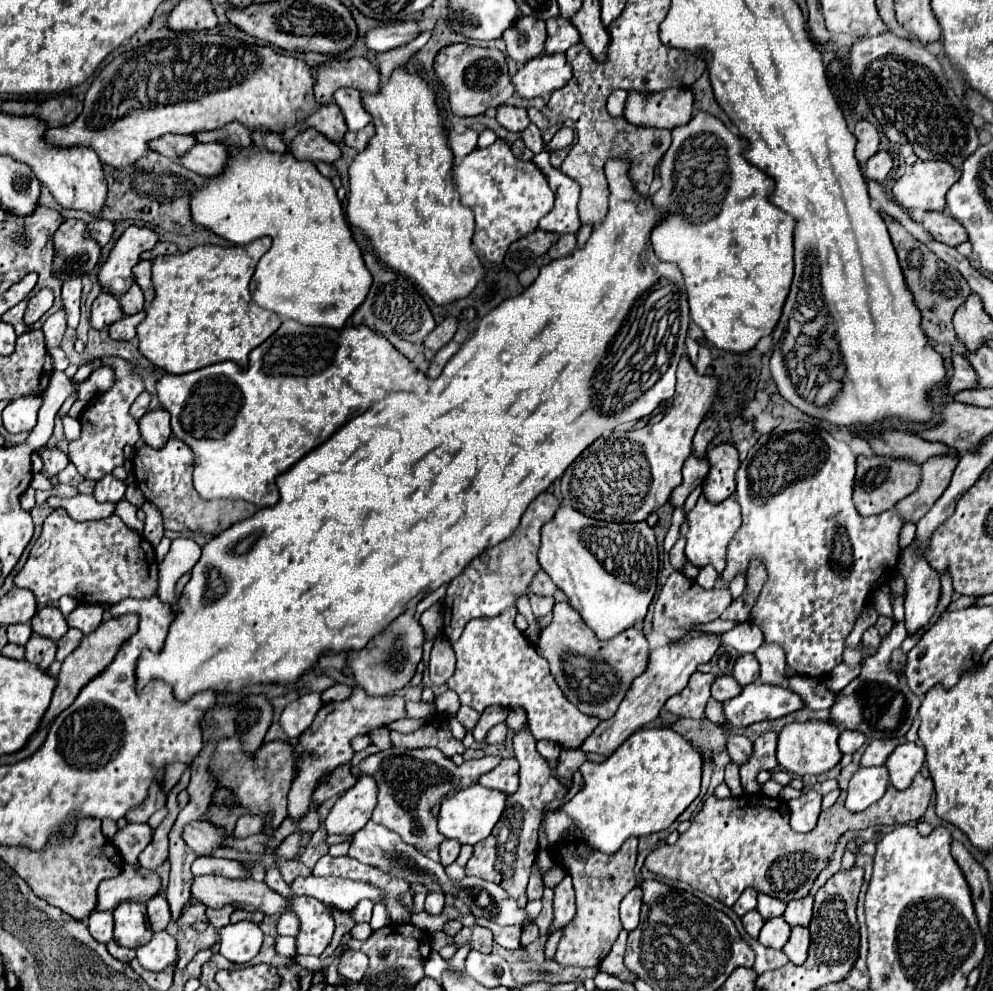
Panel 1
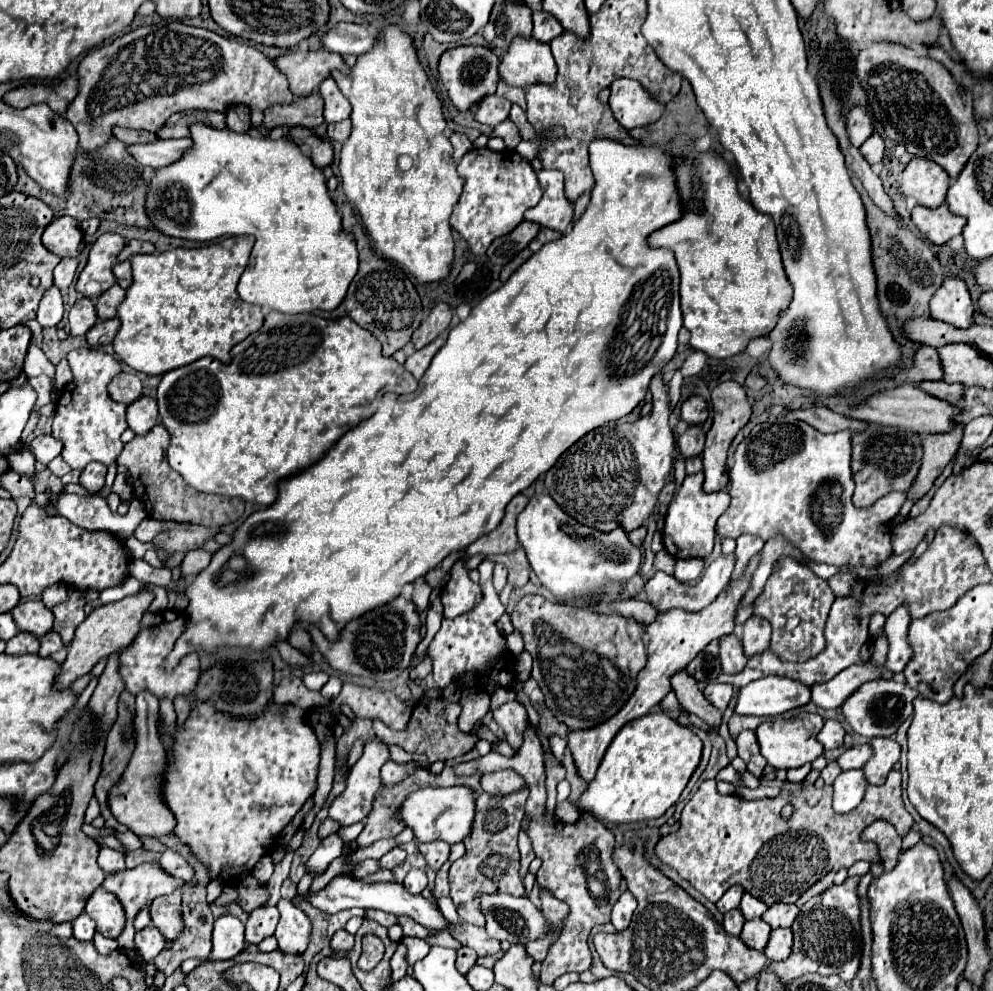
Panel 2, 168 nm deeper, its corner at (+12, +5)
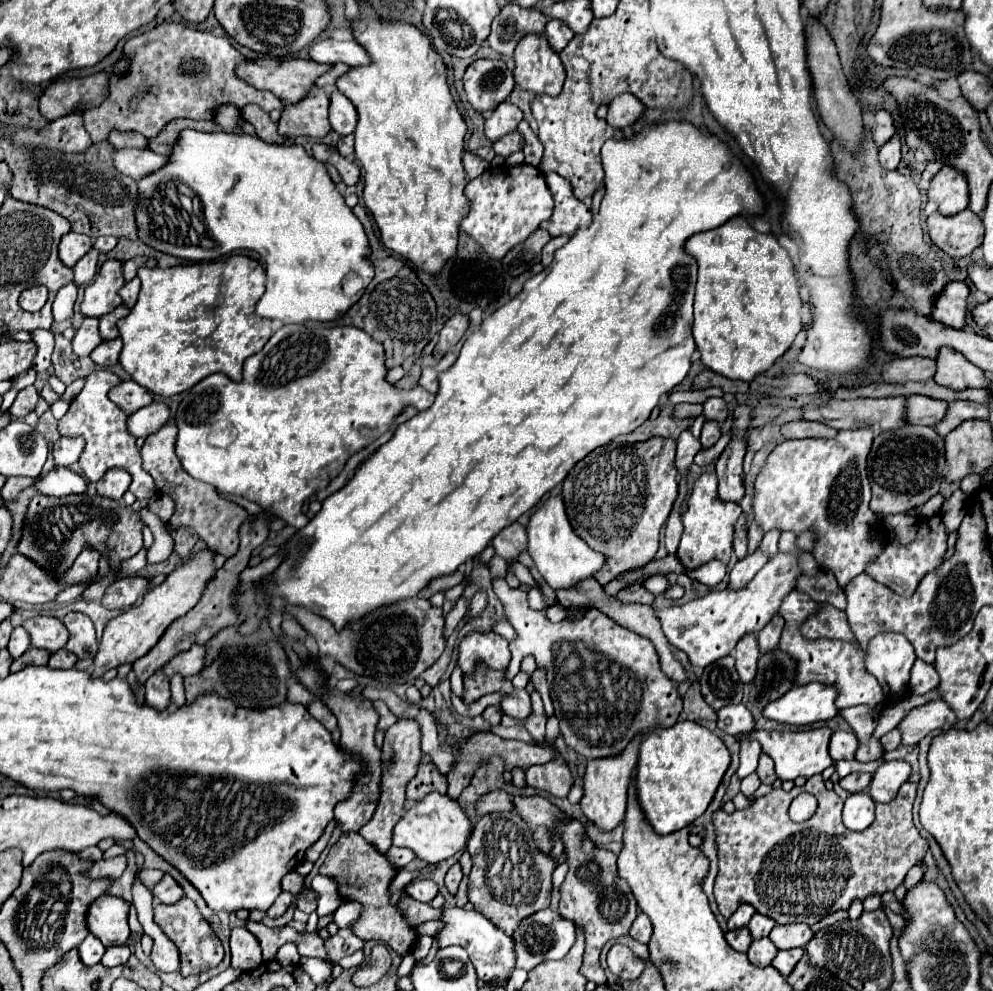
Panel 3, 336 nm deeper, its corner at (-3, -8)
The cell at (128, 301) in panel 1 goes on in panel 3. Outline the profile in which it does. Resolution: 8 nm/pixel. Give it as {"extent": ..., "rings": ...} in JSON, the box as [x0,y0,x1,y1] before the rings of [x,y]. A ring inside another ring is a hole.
{"extent":[100,305,130,339],"rings":[[[120,305],[120,307],[116,307],[112,313],[102,315],[102,319],[100,319],[100,335],[102,335],[102,339],[116,339],[116,337],[120,335],[116,323],[118,323],[122,317],[126,317],[128,313],[130,313],[130,309],[128,309],[126,305]]]}

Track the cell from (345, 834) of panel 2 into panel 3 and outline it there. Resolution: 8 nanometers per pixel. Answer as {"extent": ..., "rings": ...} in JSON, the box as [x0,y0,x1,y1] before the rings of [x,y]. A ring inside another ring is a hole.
{"extent":[392,793,472,863],"rings":[[[430,793],[422,801],[418,801],[414,807],[410,807],[404,817],[396,823],[392,845],[396,847],[408,847],[412,849],[418,859],[440,863],[458,851],[462,851],[472,837],[472,823],[466,815],[466,811],[460,807],[460,803],[448,795]]]}

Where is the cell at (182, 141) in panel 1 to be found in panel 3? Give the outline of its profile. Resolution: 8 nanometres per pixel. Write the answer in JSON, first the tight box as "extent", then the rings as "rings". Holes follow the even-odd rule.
{"extent":[108,131,148,149],"rings":[[[132,131],[112,133],[108,137],[108,141],[116,149],[148,149],[148,139],[144,135],[140,135],[140,133],[132,133]]]}

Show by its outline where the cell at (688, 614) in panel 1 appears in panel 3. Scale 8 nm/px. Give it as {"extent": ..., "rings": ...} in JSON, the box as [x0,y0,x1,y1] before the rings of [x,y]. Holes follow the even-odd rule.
{"extent":[728,551,768,591],"rings":[[[754,551],[752,555],[748,555],[746,559],[738,561],[734,565],[734,569],[730,571],[730,583],[728,589],[730,591],[738,591],[740,587],[746,587],[746,583],[752,581],[752,577],[764,567],[764,563],[768,561],[768,557],[762,551]]]}

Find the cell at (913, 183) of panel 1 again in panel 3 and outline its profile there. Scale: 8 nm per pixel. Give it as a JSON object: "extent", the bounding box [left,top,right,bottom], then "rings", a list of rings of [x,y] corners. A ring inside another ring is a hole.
{"extent":[928,167,968,215],"rings":[[[942,167],[930,181],[928,199],[938,203],[942,215],[956,215],[968,207],[968,183],[962,173],[952,167]]]}

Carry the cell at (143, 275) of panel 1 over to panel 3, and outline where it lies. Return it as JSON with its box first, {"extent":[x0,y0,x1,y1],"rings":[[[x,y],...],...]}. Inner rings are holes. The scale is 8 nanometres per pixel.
{"extent":[120,277,140,307],"rings":[[[134,277],[132,281],[128,281],[128,283],[120,289],[120,295],[122,295],[126,307],[132,307],[132,305],[136,303],[138,293],[140,293],[140,279],[138,279],[138,277]]]}

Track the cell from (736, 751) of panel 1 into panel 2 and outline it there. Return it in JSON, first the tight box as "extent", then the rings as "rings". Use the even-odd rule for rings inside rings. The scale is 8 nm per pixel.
{"extent":[671,670,723,728],"rings":[[[681,670],[681,672],[677,672],[677,674],[671,676],[671,686],[673,686],[673,692],[677,694],[679,704],[681,704],[687,712],[697,714],[699,718],[703,718],[705,722],[709,722],[709,724],[715,726],[715,728],[719,726],[723,712],[717,710],[715,706],[711,706],[711,704],[705,700],[703,692],[699,690],[699,684],[697,684],[685,670]]]}

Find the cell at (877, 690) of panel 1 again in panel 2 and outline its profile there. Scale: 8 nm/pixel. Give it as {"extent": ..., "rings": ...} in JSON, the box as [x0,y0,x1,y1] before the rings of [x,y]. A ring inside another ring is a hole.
{"extent":[843,680,917,738],"rings":[[[871,680],[865,682],[855,694],[851,694],[843,704],[843,714],[851,728],[867,738],[875,736],[893,736],[897,728],[913,714],[913,700],[917,698],[917,690],[911,690],[907,684],[897,684],[893,680]]]}

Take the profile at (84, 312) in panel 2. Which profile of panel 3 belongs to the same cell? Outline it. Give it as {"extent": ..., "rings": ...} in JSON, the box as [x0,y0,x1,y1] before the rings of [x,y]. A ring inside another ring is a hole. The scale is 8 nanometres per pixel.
{"extent":[74,317,102,357],"rings":[[[86,317],[82,327],[76,331],[76,337],[74,337],[74,353],[78,357],[86,357],[94,351],[94,347],[98,347],[102,343],[102,337],[100,337],[100,331],[98,331],[98,319],[94,317]]]}

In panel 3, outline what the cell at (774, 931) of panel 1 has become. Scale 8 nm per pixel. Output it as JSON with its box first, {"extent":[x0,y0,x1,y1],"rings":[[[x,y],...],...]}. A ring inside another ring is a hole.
{"extent":[748,937,778,967],"rings":[[[764,937],[764,939],[756,939],[750,945],[748,959],[750,959],[750,963],[754,963],[758,967],[768,967],[772,963],[772,959],[776,957],[776,953],[778,953],[778,947],[772,945],[768,937]]]}

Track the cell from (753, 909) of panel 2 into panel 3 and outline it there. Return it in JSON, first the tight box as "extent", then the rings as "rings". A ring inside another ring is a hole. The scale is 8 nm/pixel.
{"extent":[748,913,776,939],"rings":[[[756,913],[756,915],[750,919],[748,929],[750,929],[750,933],[752,933],[752,937],[754,937],[754,939],[760,939],[760,937],[766,937],[766,935],[772,931],[772,927],[774,927],[774,925],[776,925],[776,921],[768,919],[766,915]]]}

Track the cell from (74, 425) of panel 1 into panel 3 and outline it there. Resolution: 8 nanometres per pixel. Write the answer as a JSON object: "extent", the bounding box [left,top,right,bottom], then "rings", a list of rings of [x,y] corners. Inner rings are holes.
{"extent":[10,385,40,419],"rings":[[[34,385],[22,389],[22,391],[18,393],[14,405],[10,407],[12,417],[18,417],[18,419],[20,419],[20,417],[26,417],[28,413],[32,413],[32,411],[36,409],[38,399],[40,399],[40,393],[38,393],[38,389],[36,389]]]}

